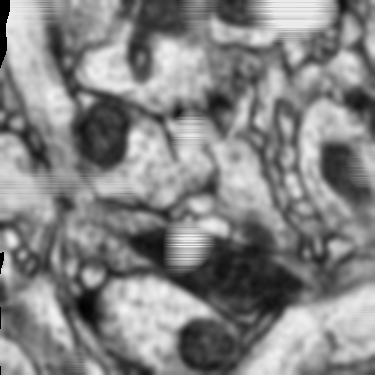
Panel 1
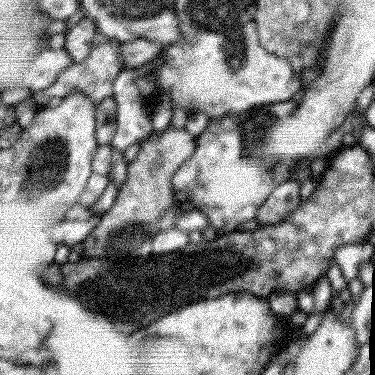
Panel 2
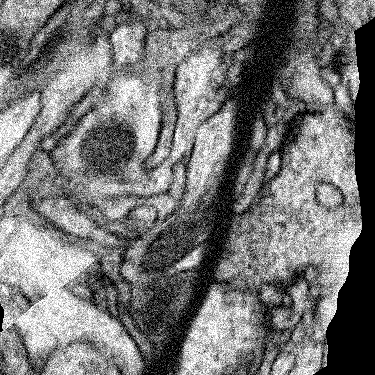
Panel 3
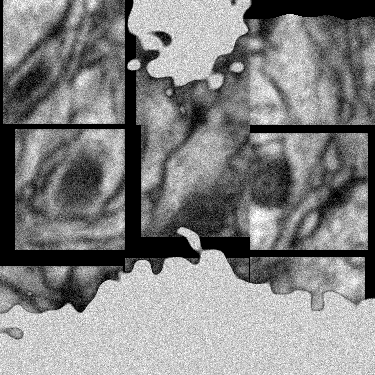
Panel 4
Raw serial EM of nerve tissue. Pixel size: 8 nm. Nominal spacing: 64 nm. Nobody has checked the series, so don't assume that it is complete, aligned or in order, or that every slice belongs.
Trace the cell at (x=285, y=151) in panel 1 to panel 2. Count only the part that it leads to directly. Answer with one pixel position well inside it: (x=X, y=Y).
(x=101, y=159)

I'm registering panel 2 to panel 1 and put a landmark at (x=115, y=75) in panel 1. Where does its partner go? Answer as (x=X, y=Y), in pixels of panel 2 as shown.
(x=257, y=81)

